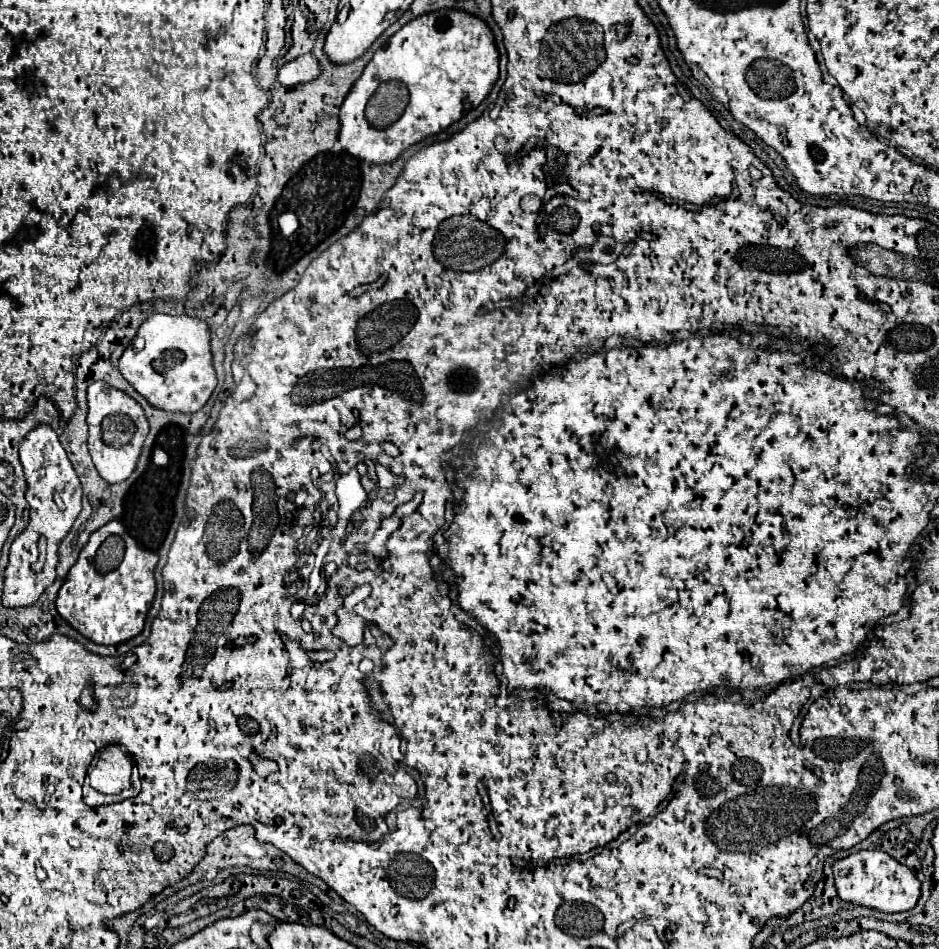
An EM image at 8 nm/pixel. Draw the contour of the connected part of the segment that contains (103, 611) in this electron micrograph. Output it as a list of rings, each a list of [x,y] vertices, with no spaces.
[[[113,529],[111,533],[93,533],[91,541],[81,549],[77,563],[67,573],[67,579],[57,595],[57,611],[63,619],[67,619],[81,635],[89,637],[101,645],[115,645],[123,643],[143,631],[147,611],[155,599],[155,565],[159,555],[155,549],[143,549],[143,545],[135,545],[135,537],[129,537],[129,545],[125,549],[125,557],[121,565],[109,573],[99,573],[95,569],[95,553],[99,545],[109,537],[117,535]]]

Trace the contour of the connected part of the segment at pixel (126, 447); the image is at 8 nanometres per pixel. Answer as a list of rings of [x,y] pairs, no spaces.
[[[95,381],[87,389],[87,401],[89,401],[89,451],[91,459],[99,471],[99,475],[109,483],[121,483],[125,481],[139,459],[141,445],[149,433],[147,417],[141,409],[141,405],[127,395],[125,391],[119,391],[109,385],[101,385],[101,381]]]

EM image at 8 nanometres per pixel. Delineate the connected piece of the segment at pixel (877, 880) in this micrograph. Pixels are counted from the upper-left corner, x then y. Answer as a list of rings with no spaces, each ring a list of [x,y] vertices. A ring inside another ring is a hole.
[[[857,851],[833,863],[833,879],[837,893],[843,901],[851,901],[857,905],[867,905],[879,911],[907,911],[915,907],[921,895],[921,883],[911,869],[901,865],[899,861],[891,859],[883,851]]]

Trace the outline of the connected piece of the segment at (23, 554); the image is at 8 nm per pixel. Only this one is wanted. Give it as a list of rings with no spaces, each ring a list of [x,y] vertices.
[[[47,423],[33,427],[27,433],[27,437],[19,443],[19,459],[27,479],[25,495],[31,509],[31,521],[27,529],[11,545],[1,601],[8,608],[29,607],[37,603],[41,593],[55,581],[57,545],[69,533],[73,521],[82,510],[83,492],[77,473],[57,433]]]

